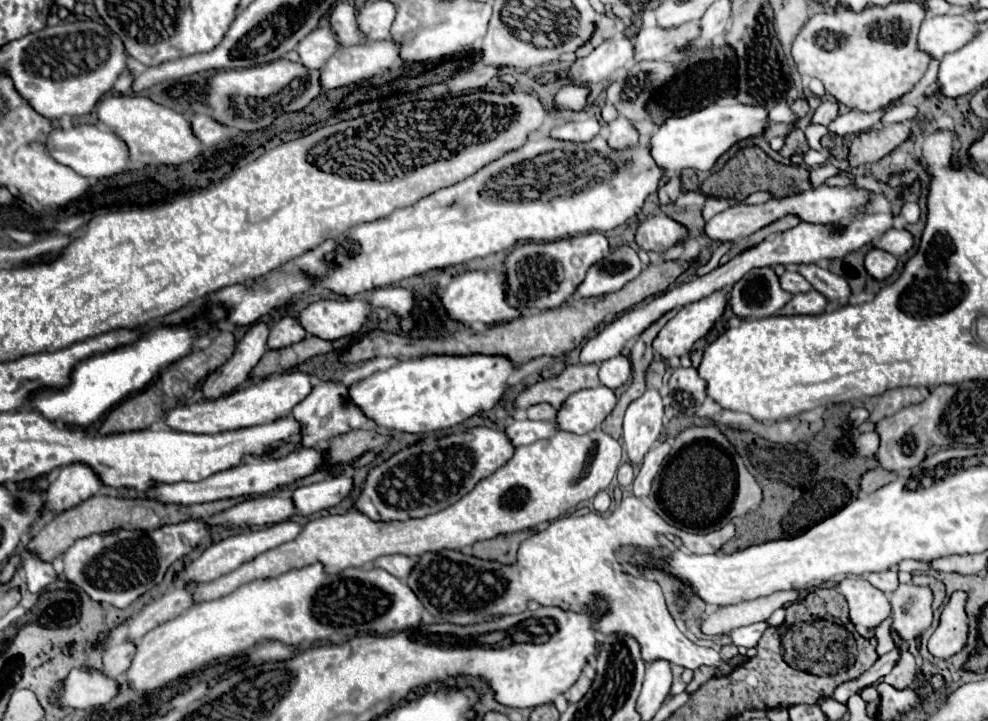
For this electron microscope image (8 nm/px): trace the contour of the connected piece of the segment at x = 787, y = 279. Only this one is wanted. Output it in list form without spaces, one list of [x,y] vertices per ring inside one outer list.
[[[785,272],[781,278],[781,288],[789,294],[801,294],[801,292],[809,292],[811,284],[799,274],[799,272]]]

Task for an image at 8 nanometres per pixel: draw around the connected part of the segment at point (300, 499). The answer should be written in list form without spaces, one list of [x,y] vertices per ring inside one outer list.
[[[345,474],[345,476],[335,476],[333,480],[323,480],[323,482],[311,484],[311,486],[301,486],[301,488],[297,488],[293,492],[293,500],[295,500],[295,506],[297,506],[297,512],[299,514],[313,514],[313,512],[319,512],[319,510],[337,506],[351,492],[353,492],[353,478],[349,474]]]

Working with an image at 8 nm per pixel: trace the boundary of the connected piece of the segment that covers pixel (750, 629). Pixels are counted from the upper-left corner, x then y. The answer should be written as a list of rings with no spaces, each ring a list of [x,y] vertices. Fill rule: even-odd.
[[[757,622],[757,624],[749,624],[745,628],[737,628],[731,632],[731,642],[737,646],[745,646],[745,648],[757,646],[757,642],[765,630],[767,630],[767,622]]]

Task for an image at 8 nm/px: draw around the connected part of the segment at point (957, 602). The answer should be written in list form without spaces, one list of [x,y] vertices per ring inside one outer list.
[[[963,590],[953,592],[947,606],[941,612],[941,620],[933,636],[929,638],[929,652],[937,658],[949,658],[967,646],[969,620],[965,614],[967,594]]]

